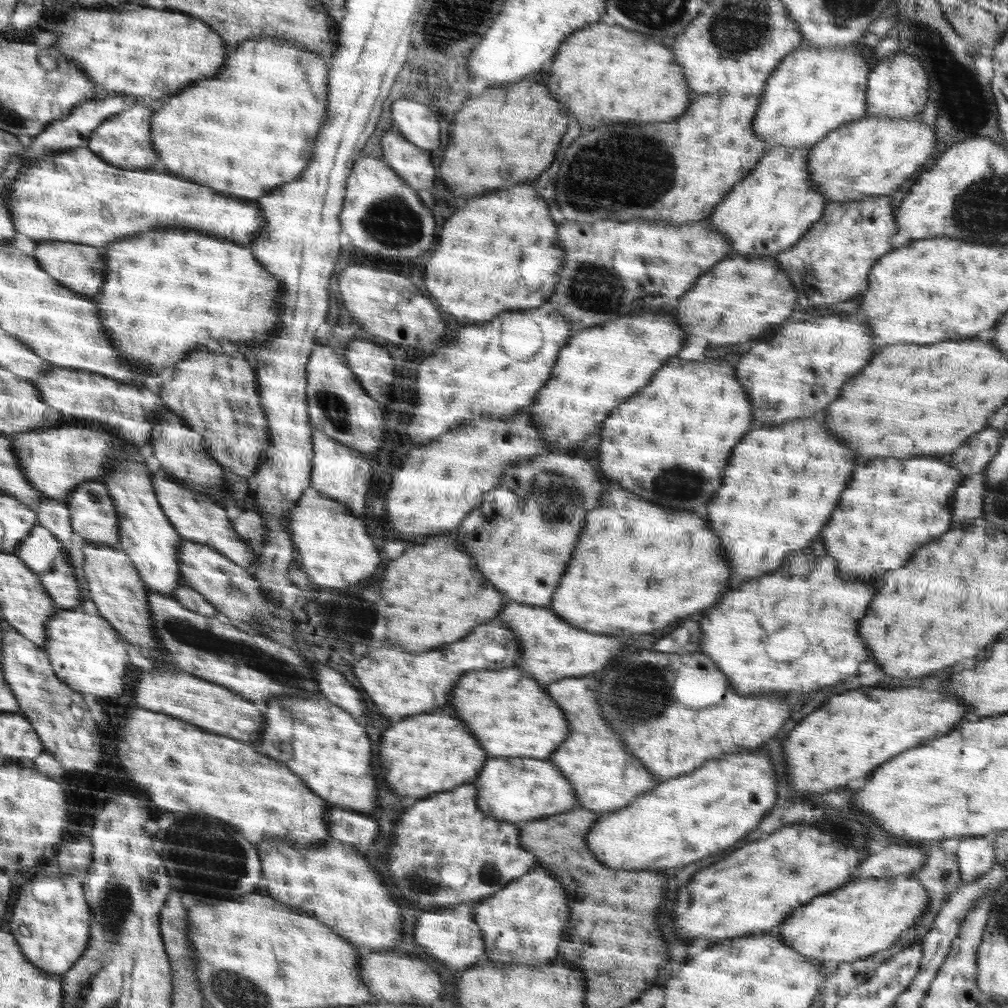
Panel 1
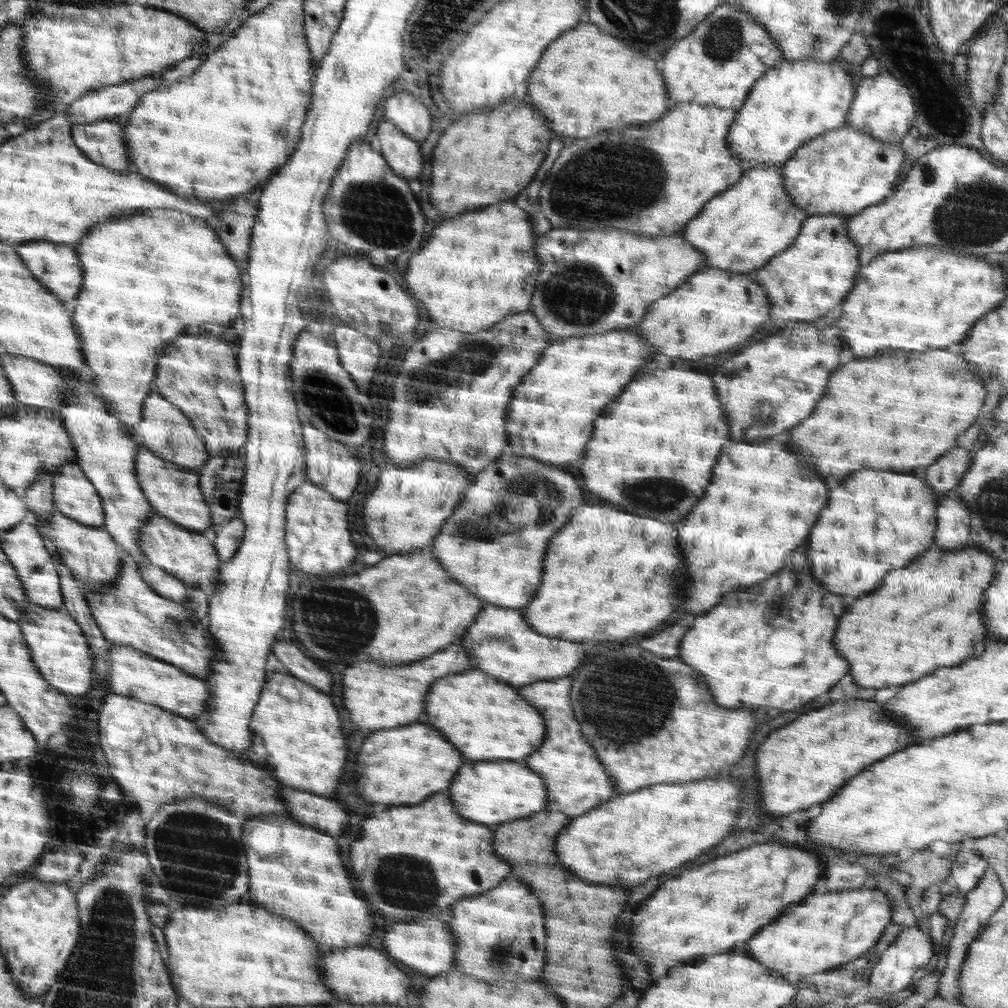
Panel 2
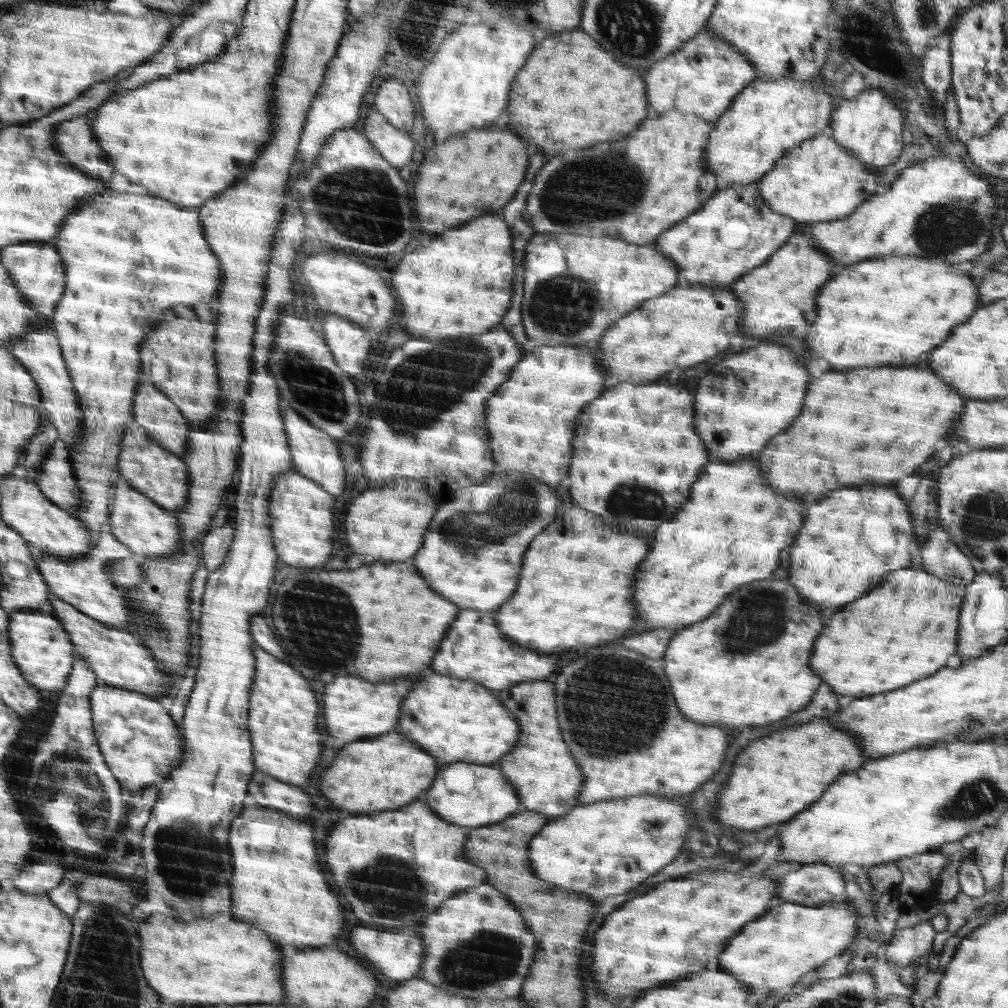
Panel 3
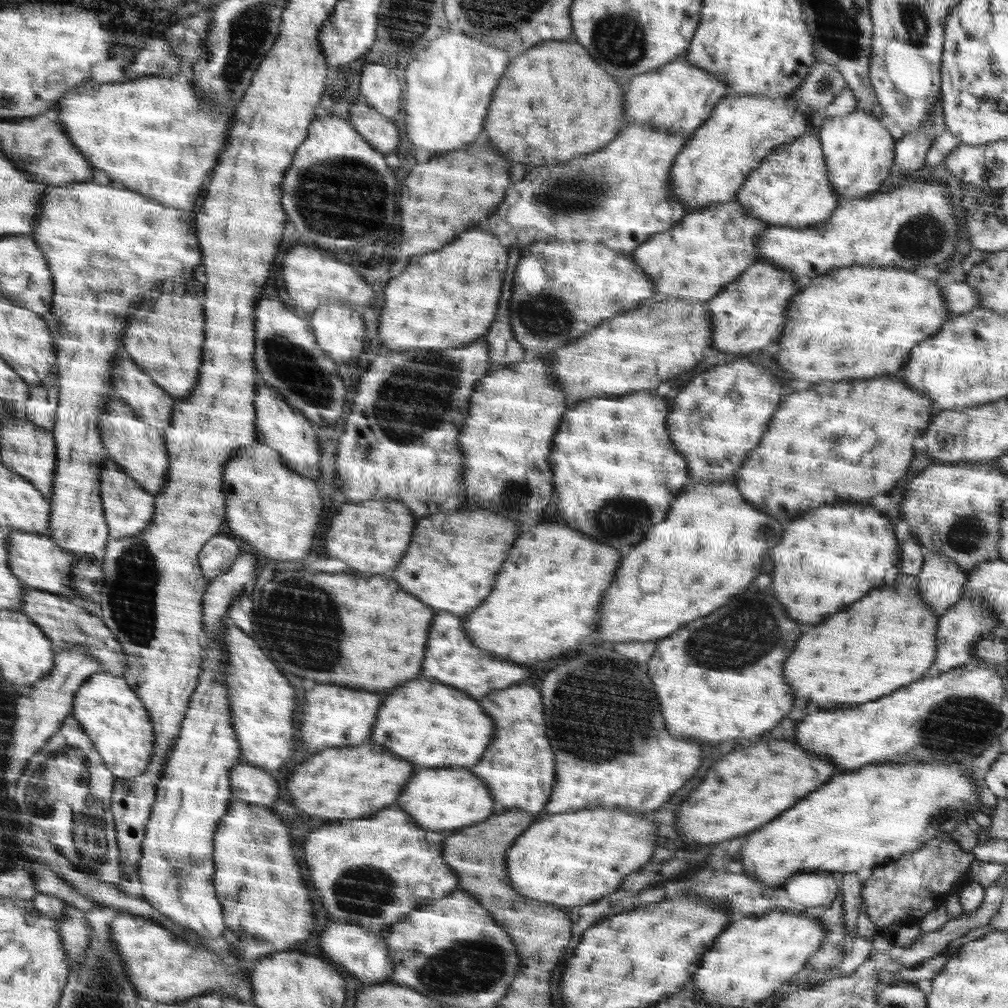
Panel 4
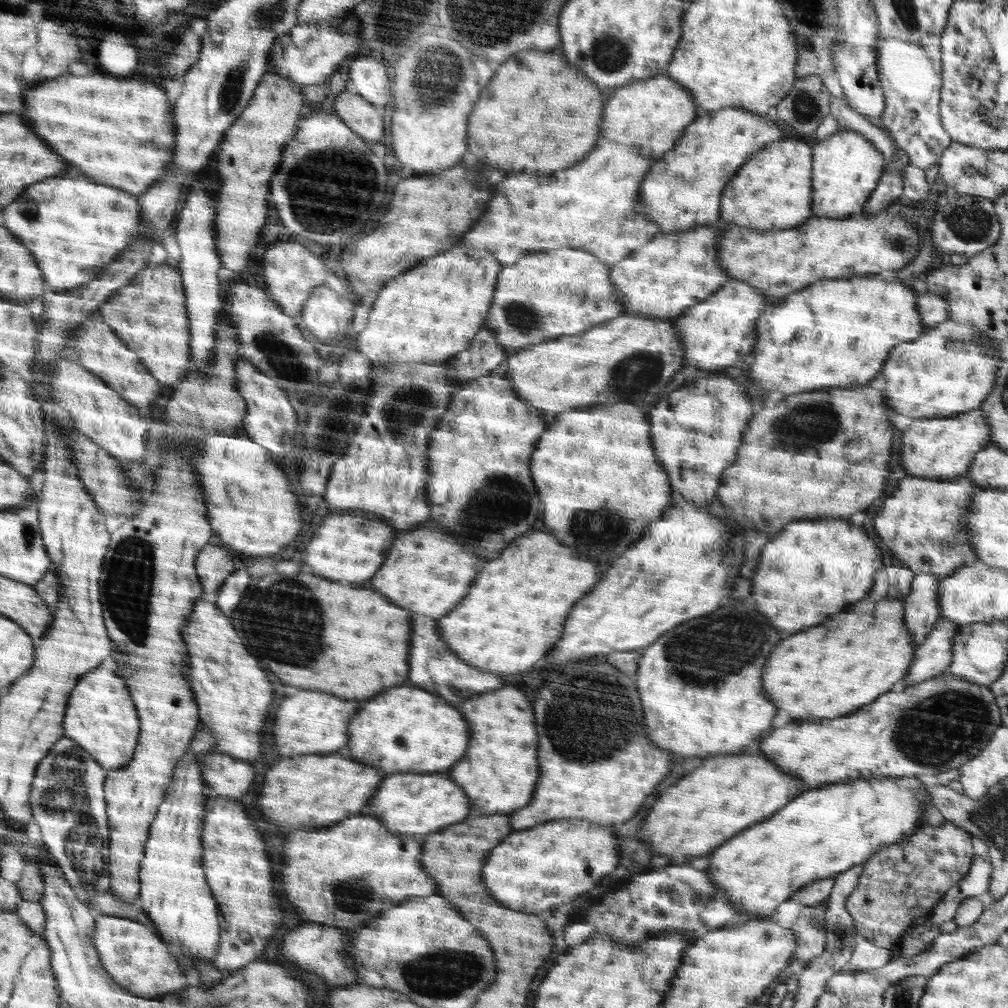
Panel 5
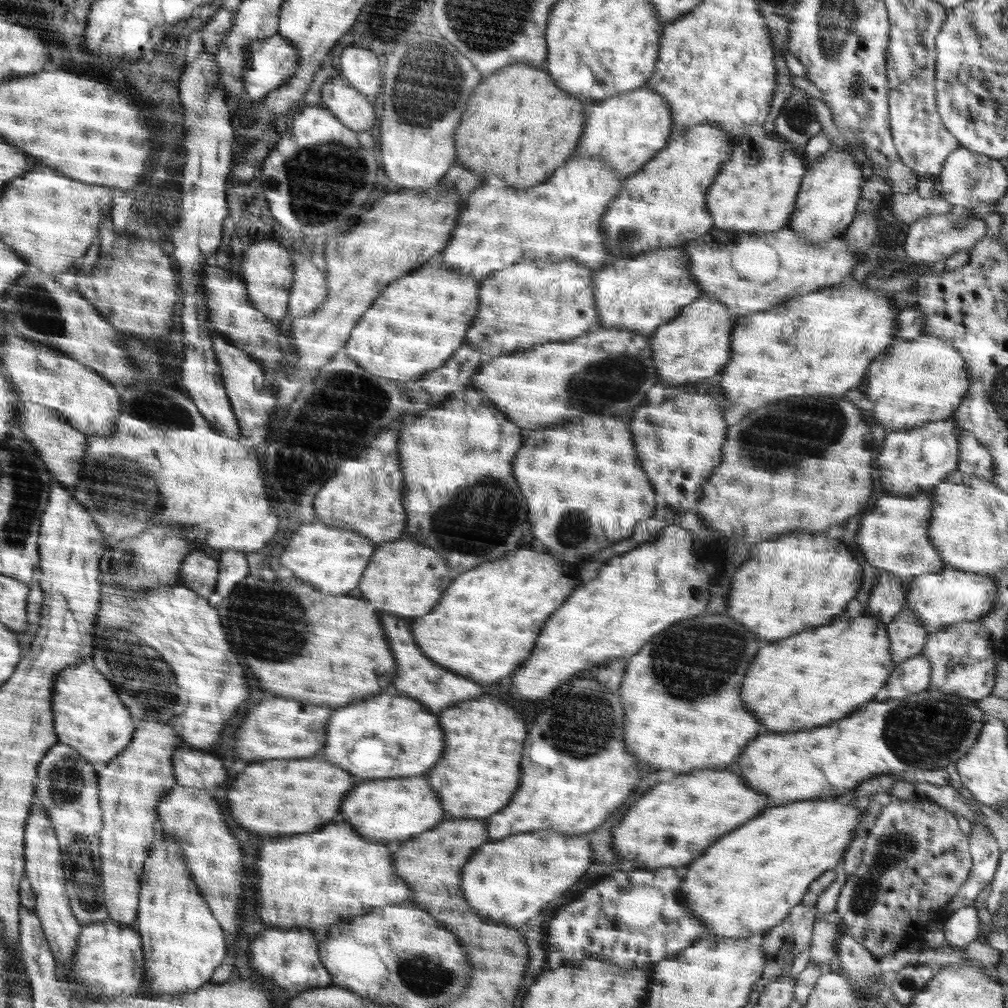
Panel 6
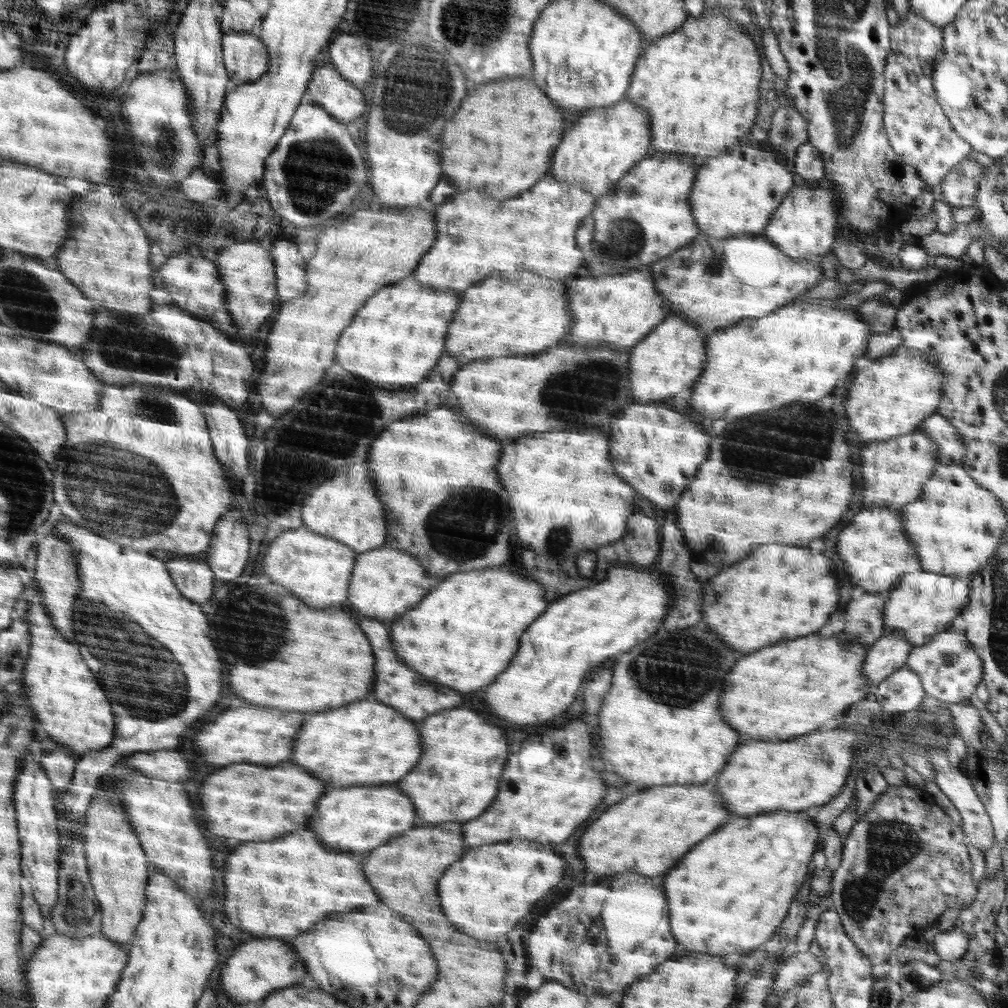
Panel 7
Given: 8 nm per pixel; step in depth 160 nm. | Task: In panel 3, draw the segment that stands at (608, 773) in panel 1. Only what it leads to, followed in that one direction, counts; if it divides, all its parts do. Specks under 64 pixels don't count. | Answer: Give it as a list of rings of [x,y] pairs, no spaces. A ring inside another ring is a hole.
[[[528,681],[509,689],[499,690],[498,698],[518,720],[521,736],[512,754],[498,761],[498,766],[517,790],[523,810],[532,810],[550,817],[561,817],[579,805],[577,794],[581,792],[583,774],[578,768],[560,734],[554,704],[552,682]]]

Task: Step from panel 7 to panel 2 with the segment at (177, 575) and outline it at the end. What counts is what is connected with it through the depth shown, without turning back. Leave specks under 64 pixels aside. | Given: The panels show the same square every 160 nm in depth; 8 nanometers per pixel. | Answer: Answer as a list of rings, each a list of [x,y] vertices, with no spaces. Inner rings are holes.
[[[238,516],[219,526],[212,537],[218,558],[222,563],[229,563],[240,548],[245,536],[245,522]]]

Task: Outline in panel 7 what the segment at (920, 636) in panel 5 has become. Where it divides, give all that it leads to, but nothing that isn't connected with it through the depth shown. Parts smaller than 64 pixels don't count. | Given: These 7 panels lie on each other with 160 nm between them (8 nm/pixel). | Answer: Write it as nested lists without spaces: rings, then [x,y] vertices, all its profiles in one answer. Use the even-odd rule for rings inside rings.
[[[891,628],[867,650],[863,662],[863,676],[871,684],[872,692],[888,675],[894,674],[894,672],[900,670],[906,664],[908,655],[913,648],[906,641],[906,637],[902,637],[902,634]]]

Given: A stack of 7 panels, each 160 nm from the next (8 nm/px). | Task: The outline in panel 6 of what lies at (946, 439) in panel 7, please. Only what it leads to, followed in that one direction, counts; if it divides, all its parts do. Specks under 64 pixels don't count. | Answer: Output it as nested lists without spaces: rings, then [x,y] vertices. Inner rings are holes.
[[[962,430],[958,434],[958,464],[957,469],[960,472],[984,477],[991,481],[994,474],[993,460],[988,451],[978,443],[974,434]]]

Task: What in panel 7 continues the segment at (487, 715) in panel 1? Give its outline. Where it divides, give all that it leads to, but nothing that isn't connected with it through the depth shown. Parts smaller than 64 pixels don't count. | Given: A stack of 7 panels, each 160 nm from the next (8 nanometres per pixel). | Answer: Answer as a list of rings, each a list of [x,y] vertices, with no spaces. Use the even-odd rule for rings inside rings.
[[[364,698],[346,708],[314,714],[310,722],[294,737],[292,764],[310,770],[334,789],[352,785],[382,785],[397,783],[414,770],[421,758],[419,723],[405,717],[391,706]]]

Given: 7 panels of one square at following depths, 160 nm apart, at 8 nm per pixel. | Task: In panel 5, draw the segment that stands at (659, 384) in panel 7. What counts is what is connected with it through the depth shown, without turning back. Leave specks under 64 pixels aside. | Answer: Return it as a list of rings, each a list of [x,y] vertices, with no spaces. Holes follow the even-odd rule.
[[[728,280],[712,296],[697,305],[686,309],[679,318],[675,318],[675,330],[681,336],[684,352],[684,367],[712,373],[718,369],[734,367],[743,361],[744,355],[753,353],[753,346],[760,338],[757,336],[757,318],[763,310],[771,306],[769,298],[765,298],[757,288]]]

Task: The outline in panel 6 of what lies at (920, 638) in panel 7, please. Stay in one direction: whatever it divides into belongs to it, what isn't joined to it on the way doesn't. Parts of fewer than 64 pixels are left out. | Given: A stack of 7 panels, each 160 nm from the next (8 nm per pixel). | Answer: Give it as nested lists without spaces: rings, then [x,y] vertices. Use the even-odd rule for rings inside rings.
[[[943,568],[938,573],[921,574],[906,586],[905,608],[909,608],[921,625],[935,633],[959,622],[980,620],[993,606],[996,585],[993,574],[964,572],[956,568]]]

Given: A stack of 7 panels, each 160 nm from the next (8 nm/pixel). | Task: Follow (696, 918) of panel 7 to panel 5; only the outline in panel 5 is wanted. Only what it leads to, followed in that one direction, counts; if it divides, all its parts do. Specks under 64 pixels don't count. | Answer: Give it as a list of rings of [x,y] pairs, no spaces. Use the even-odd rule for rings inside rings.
[[[871,776],[854,782],[840,782],[805,790],[804,794],[801,792],[776,812],[778,816],[744,829],[742,836],[738,834],[738,838],[730,838],[730,842],[726,842],[726,848],[718,846],[710,858],[710,870],[706,868],[706,874],[710,874],[714,885],[726,892],[732,905],[738,906],[749,919],[771,919],[780,904],[791,899],[797,890],[868,862],[872,854],[882,848],[890,848],[904,838],[908,840],[915,828],[924,824],[921,820],[923,808],[932,805],[926,786],[900,787],[896,783],[897,779],[898,777],[892,776]]]

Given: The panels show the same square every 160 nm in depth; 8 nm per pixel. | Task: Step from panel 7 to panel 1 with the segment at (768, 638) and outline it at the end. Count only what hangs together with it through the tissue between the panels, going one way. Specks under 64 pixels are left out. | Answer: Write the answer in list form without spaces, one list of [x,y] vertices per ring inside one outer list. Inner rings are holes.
[[[949,456],[938,458],[878,458],[872,464],[853,470],[852,482],[846,486],[840,505],[822,530],[821,541],[826,555],[837,560],[842,578],[850,580],[882,579],[887,571],[902,568],[915,551],[951,529],[951,502],[963,476],[949,464]]]

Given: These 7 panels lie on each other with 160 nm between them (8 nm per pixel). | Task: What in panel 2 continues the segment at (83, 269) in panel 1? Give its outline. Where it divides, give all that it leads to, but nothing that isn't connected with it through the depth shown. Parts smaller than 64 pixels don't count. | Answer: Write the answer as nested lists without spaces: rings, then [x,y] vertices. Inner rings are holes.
[[[31,241],[22,243],[16,247],[22,262],[32,271],[38,282],[44,283],[45,287],[58,298],[66,302],[66,307],[72,305],[79,293],[82,282],[82,269],[75,245],[54,243],[48,241]]]

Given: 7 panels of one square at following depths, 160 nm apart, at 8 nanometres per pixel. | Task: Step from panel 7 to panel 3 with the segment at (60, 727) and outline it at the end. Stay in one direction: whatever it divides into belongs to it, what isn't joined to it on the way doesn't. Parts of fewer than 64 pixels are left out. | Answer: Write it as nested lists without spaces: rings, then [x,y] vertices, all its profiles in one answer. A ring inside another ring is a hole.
[[[98,685],[90,697],[90,706],[102,754],[124,788],[135,794],[154,783],[160,786],[181,765],[185,738],[164,703],[138,691]]]

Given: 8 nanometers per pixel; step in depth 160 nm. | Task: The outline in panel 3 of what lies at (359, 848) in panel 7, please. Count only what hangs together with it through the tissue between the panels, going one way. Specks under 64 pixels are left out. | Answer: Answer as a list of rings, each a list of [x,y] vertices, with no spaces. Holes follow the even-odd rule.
[[[470,762],[442,768],[438,778],[434,778],[434,786],[430,786],[426,794],[420,794],[418,800],[434,806],[434,812],[446,822],[468,827],[493,825],[522,810],[517,790],[512,788],[500,766],[478,766]]]

